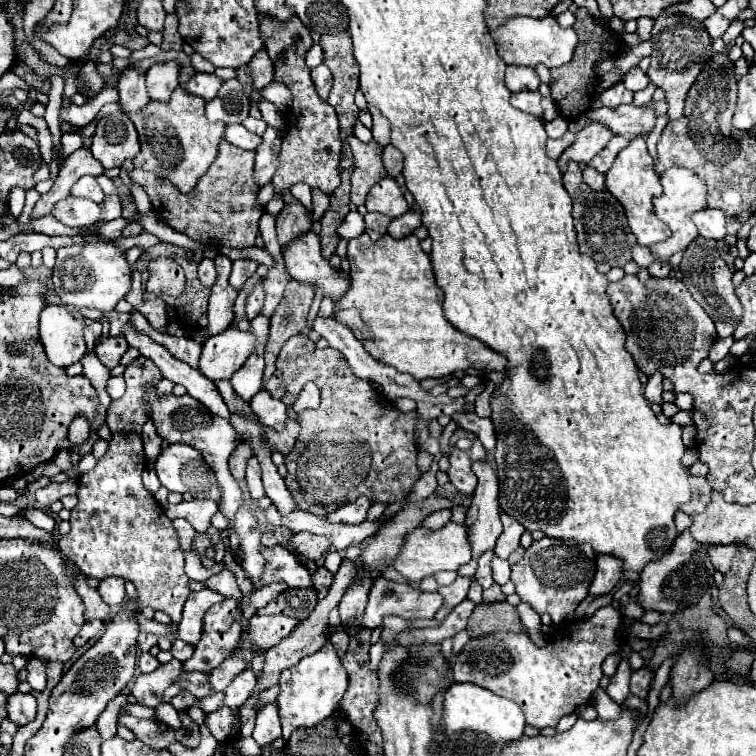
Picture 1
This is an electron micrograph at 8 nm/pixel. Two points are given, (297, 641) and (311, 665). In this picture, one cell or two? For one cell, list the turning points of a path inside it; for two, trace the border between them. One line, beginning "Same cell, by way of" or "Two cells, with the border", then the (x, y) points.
Two cells, with the border (279, 685), (282, 672), (298, 664), (302, 658), (317, 652), (328, 640)

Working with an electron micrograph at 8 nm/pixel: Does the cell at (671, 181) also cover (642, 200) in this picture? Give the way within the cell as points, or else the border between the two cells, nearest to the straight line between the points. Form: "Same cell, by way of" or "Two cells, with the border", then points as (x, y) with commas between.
Two cells, with the border (649, 247), (652, 244), (666, 241), (671, 236), (670, 227), (665, 222), (662, 222), (654, 212), (653, 199), (659, 197), (663, 192), (660, 177)

